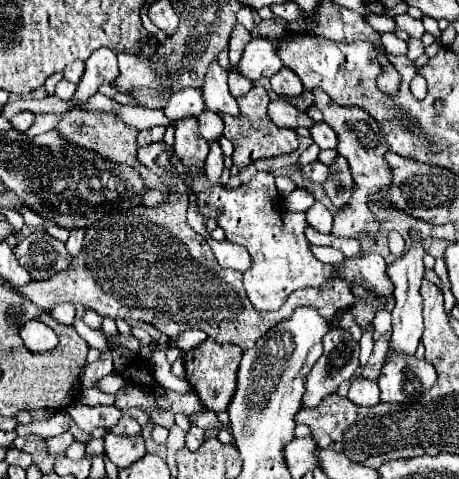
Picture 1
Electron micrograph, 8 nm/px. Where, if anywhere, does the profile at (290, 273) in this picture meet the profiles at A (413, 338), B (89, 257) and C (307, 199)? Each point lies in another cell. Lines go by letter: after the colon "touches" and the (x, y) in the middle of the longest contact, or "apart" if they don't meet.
A: touches (390, 280)
B: touches (290, 294)
C: touches (291, 209)

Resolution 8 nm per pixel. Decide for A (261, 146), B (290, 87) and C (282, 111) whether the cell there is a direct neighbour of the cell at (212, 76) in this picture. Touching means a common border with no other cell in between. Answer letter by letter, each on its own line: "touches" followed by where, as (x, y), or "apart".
A: touches (232, 114)
B: apart
C: apart

